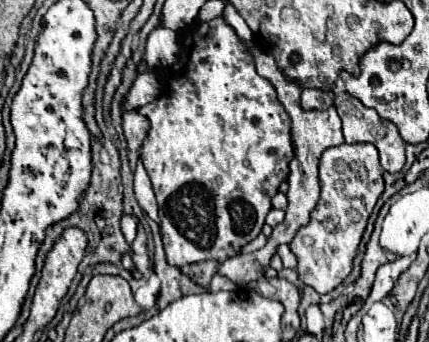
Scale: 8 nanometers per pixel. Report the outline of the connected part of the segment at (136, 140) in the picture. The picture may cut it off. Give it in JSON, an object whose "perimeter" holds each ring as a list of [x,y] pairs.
{"perimeter":[[[129,111],[129,113],[123,113],[123,133],[125,133],[125,139],[127,139],[127,147],[129,147],[129,165],[131,165],[131,171],[135,169],[135,163],[139,159],[139,147],[145,139],[145,133],[149,129],[149,123],[143,115],[139,115],[137,111]]]}

